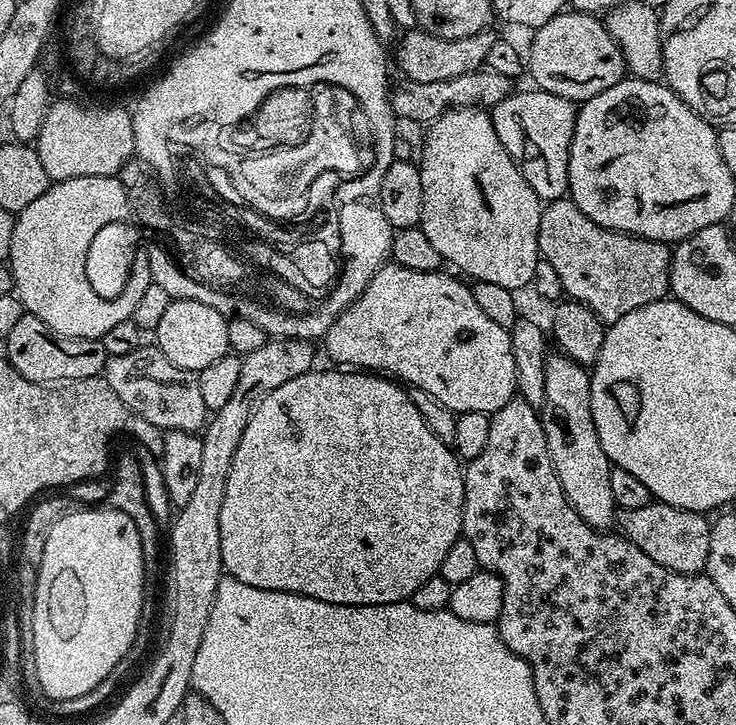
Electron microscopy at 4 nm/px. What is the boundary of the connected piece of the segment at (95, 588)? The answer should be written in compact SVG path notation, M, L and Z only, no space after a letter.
M111 506L103 507L88 508L85 512L73 510L56 521L49 532L49 537L46 538L45 550L42 551L41 562L38 565L34 581L34 595L31 597L32 653L36 663L36 682L39 691L44 691L48 695L47 699L49 701L69 700L70 698L85 696L90 690L94 690L94 686L98 686L105 678L113 675L120 668L122 657L129 655L133 651L131 648L132 643L136 640L136 627L140 624L140 611L144 608L144 583L146 583L146 577L144 575L142 542L138 538L138 526L134 526L134 522L130 522L130 518L126 518L126 514L114 510Z

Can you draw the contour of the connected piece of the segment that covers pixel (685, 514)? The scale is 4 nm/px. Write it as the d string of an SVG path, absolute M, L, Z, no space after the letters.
M653 502L638 510L619 509L616 513L616 524L624 539L638 546L638 550L642 550L646 558L654 558L658 566L671 572L680 572L684 576L695 576L705 571L712 528L705 513L678 510L669 504Z

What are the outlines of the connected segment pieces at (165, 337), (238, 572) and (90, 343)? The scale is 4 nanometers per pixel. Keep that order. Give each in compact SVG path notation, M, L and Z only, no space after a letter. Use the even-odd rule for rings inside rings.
M182 300L172 302L168 312L159 319L154 331L155 347L174 366L185 368L188 372L199 374L210 362L218 362L218 358L229 355L228 320L214 306L202 306L198 301Z
M313 370L302 374L298 378L290 378L290 382L286 382L283 386L278 386L278 390L266 394L266 398L262 398L259 406L252 411L252 417L246 426L246 430L242 434L242 442L238 442L238 450L234 454L234 462L230 466L230 478L226 478L226 498L222 498L220 541L222 542L224 572L246 586L258 586L262 590L274 590L275 592L293 592L299 596L318 598L322 602L330 602L331 604L361 604L362 606L370 606L371 604L399 604L401 602L408 602L411 601L414 590L418 590L418 586L422 586L426 572L424 563L428 560L428 552L420 544L426 543L431 538L432 532L436 532L437 538L444 540L443 542L461 539L462 514L464 513L464 468L462 467L462 460L457 456L455 451L450 450L449 445L438 442L438 438L434 438L434 434L430 434L426 422L422 422L422 414L418 414L418 406L414 406L411 395L399 383L393 382L391 379L385 378L380 374L365 374L360 370L336 371L340 372L319 372L319 370ZM416 452L424 452L420 456L421 464L417 468ZM407 548L408 560L412 563L408 568L408 572L412 576L400 576L400 555Z
M24 315L18 318L14 330L3 341L6 358L26 378L35 384L45 386L59 386L65 382L90 378L103 373L104 365L107 364L110 355L109 349L104 349L105 341L99 340L75 340L69 336L59 336L52 332L42 318L34 318Z

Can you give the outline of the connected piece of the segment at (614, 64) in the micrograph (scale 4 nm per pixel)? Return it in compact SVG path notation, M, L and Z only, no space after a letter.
M565 10L535 31L533 46L526 55L526 68L530 76L532 72L532 80L536 83L533 85L539 91L583 102L625 79L624 55L608 33L603 19L585 12Z

